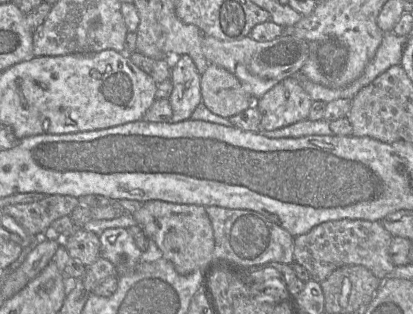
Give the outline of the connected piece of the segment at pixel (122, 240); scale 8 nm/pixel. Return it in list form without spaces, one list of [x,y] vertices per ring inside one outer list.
[[[109,228],[99,235],[100,257],[110,261],[119,274],[129,274],[138,264],[142,251],[126,228]]]

